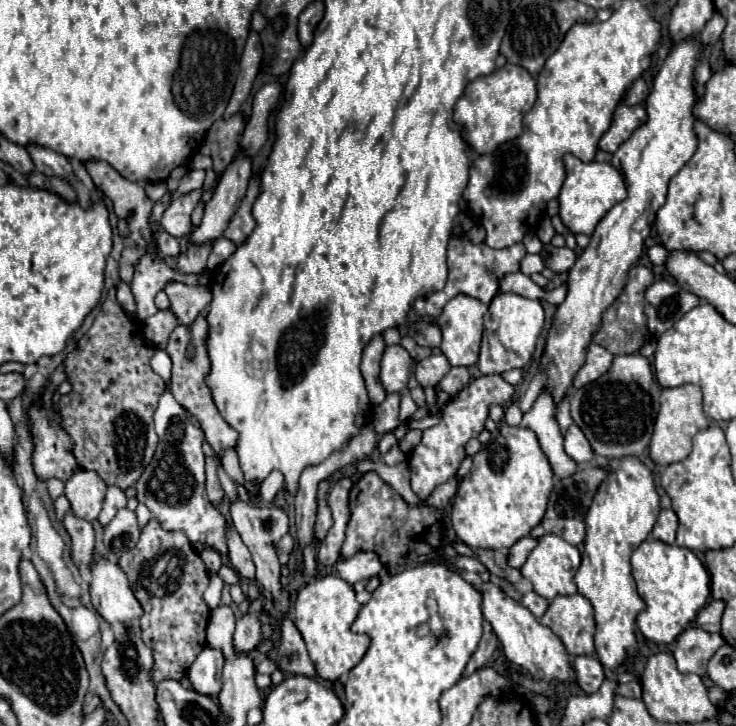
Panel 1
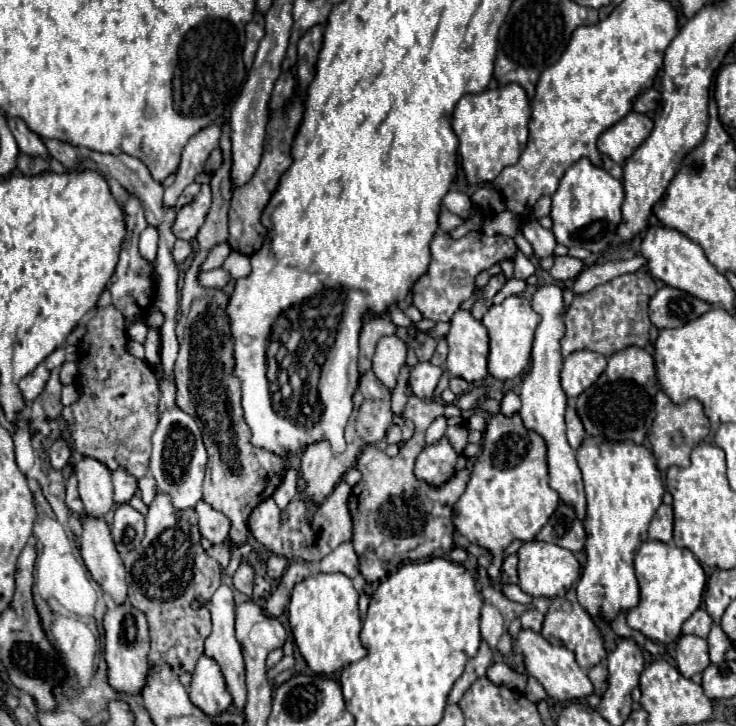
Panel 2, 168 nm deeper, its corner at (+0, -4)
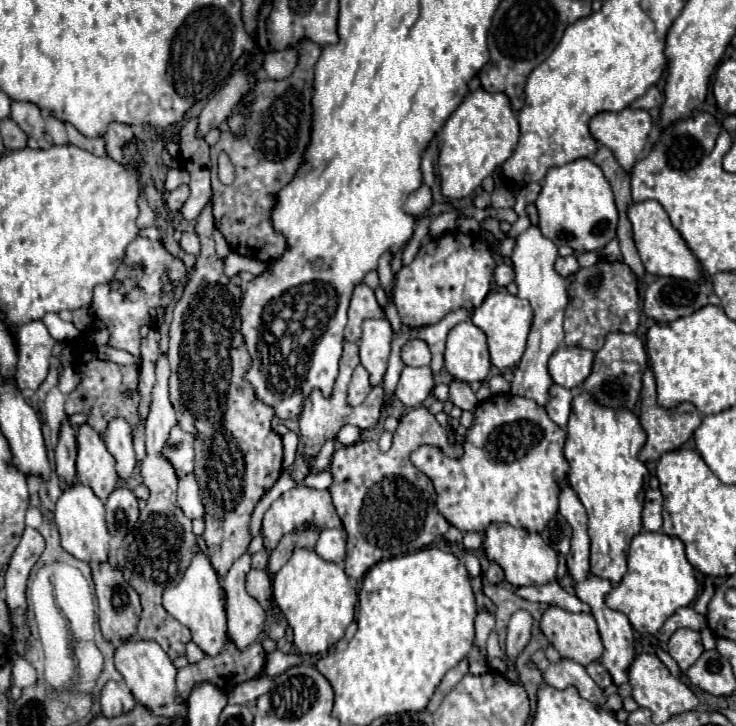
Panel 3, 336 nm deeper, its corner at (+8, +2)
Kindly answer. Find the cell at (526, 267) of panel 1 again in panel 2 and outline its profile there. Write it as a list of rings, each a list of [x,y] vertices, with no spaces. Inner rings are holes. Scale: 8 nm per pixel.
[[[516,251],[516,259],[514,259],[514,277],[516,279],[528,279],[530,275],[534,275],[536,267],[532,265],[532,261],[522,253]]]

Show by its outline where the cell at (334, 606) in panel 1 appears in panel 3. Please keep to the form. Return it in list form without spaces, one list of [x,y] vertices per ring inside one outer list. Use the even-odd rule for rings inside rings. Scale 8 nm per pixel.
[[[296,549],[294,555],[288,559],[288,563],[284,563],[282,569],[274,575],[272,589],[274,589],[274,599],[280,607],[280,611],[284,613],[288,625],[294,631],[294,645],[302,655],[326,653],[336,641],[340,641],[344,637],[346,627],[354,619],[354,609],[356,609],[356,601],[358,601],[356,581],[344,573],[342,565],[332,565],[332,563],[316,557],[314,551]]]

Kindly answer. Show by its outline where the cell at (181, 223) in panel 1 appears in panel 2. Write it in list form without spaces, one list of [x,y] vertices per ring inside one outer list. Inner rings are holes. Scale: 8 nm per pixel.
[[[202,185],[200,193],[194,197],[194,201],[178,211],[178,217],[174,221],[174,235],[178,239],[190,241],[196,237],[198,229],[204,223],[208,209],[210,209],[210,199],[212,199],[210,185]]]

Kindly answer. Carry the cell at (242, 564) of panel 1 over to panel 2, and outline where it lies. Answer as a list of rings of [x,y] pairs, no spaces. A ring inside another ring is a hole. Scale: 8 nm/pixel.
[[[200,499],[200,503],[196,503],[194,511],[198,513],[198,525],[200,525],[200,533],[202,537],[206,537],[210,543],[222,543],[228,537],[230,531],[230,521],[216,509],[212,509],[208,503],[204,503]]]

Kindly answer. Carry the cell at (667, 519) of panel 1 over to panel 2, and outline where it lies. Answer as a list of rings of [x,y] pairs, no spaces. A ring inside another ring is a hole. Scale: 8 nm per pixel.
[[[660,505],[650,529],[648,529],[648,537],[650,539],[658,539],[662,543],[670,543],[672,541],[672,527],[674,527],[674,517],[672,517],[672,507],[670,505]]]

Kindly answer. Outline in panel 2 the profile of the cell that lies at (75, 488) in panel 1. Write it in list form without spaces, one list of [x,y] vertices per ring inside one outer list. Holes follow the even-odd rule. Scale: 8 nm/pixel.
[[[84,457],[76,463],[76,475],[84,511],[92,517],[104,517],[114,507],[112,471],[108,471],[98,459]]]

